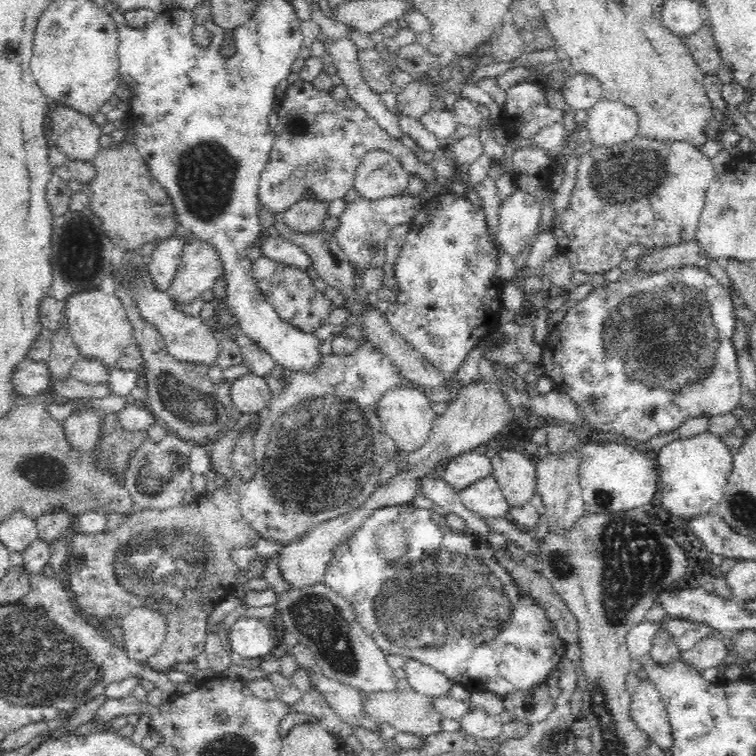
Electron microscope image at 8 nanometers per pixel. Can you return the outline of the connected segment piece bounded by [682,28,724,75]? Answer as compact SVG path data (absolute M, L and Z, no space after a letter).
M702 28L700 32L682 37L693 59L705 75L716 74L724 63L719 48L715 45L713 29Z

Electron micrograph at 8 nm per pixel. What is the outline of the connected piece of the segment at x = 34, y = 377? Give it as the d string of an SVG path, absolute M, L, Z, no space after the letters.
M26 356L14 365L9 383L12 389L16 388L16 392L24 396L36 396L44 395L52 380L45 361L35 361Z

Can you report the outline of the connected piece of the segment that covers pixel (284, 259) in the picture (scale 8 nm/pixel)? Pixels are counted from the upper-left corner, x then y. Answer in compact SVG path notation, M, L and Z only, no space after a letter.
M267 235L260 243L260 252L284 265L310 272L314 269L312 256L302 246L286 238L274 238Z

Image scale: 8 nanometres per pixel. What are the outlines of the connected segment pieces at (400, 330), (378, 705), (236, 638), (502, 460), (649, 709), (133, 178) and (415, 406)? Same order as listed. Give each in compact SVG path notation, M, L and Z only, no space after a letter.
M447 192L420 200L410 224L410 231L394 264L396 290L385 312L385 320L400 338L421 354L421 358L453 380L469 352L484 343L484 338L500 324L504 285L496 274L496 248L488 235L485 213L460 194Z
M403 684L397 692L370 695L370 700L369 698L366 698L366 700L367 714L374 719L377 725L387 722L400 733L410 733L425 739L444 733L446 715L437 710L432 696L417 692L411 686Z
M240 617L232 626L229 641L232 651L246 658L272 655L276 647L274 625L263 619Z
M502 448L492 458L494 479L507 498L510 510L522 508L536 498L537 465L519 449Z
M647 679L641 680L632 699L634 719L639 722L639 726L652 736L660 749L672 750L676 745L675 730L655 685Z
M132 141L112 142L108 148L100 148L94 155L93 161L96 167L96 176L88 184L92 189L91 208L104 220L107 234L114 239L118 250L128 250L128 248L140 250L147 242L159 242L162 239L175 236L178 223L174 221L172 203L170 203L165 190L151 175L137 146Z
M396 388L386 392L377 412L384 430L395 440L398 450L404 455L420 448L428 440L438 416L428 400L426 390L422 388Z

